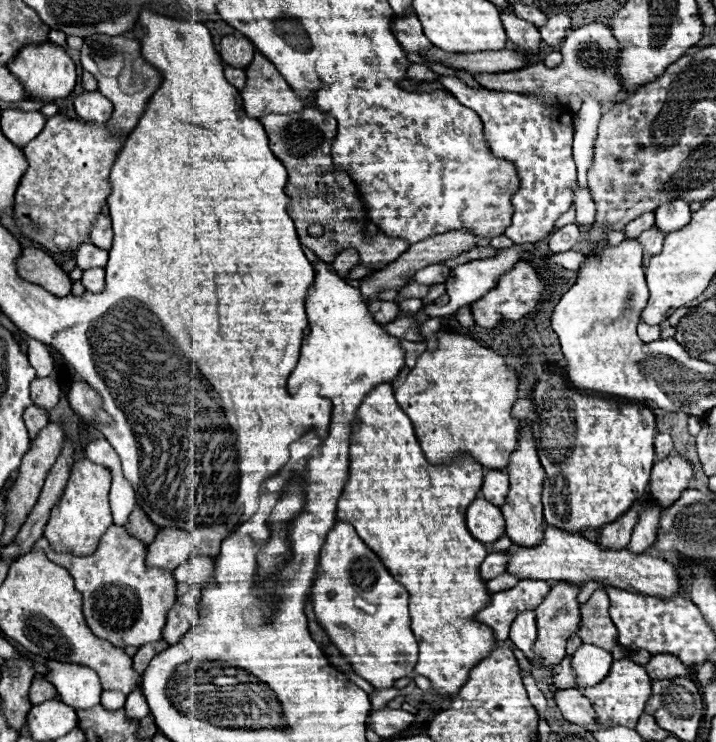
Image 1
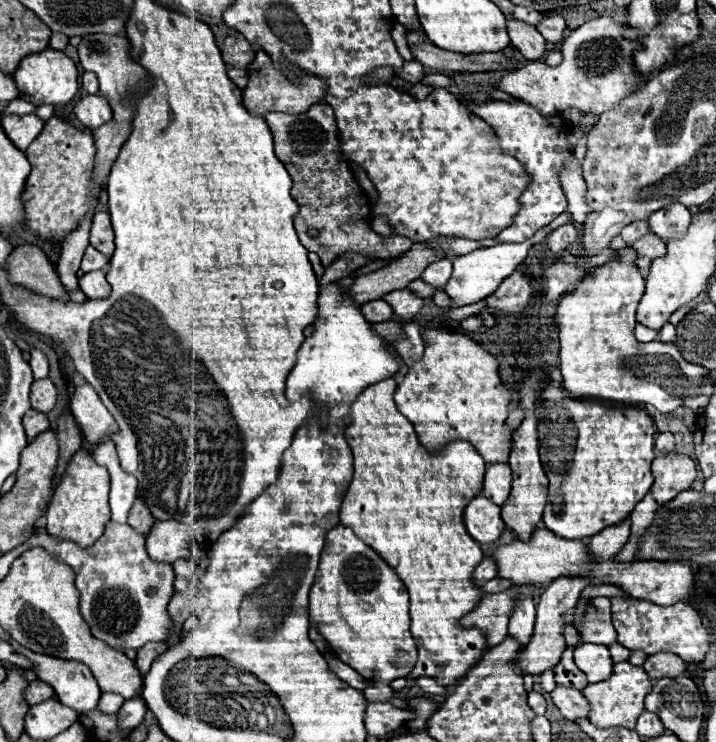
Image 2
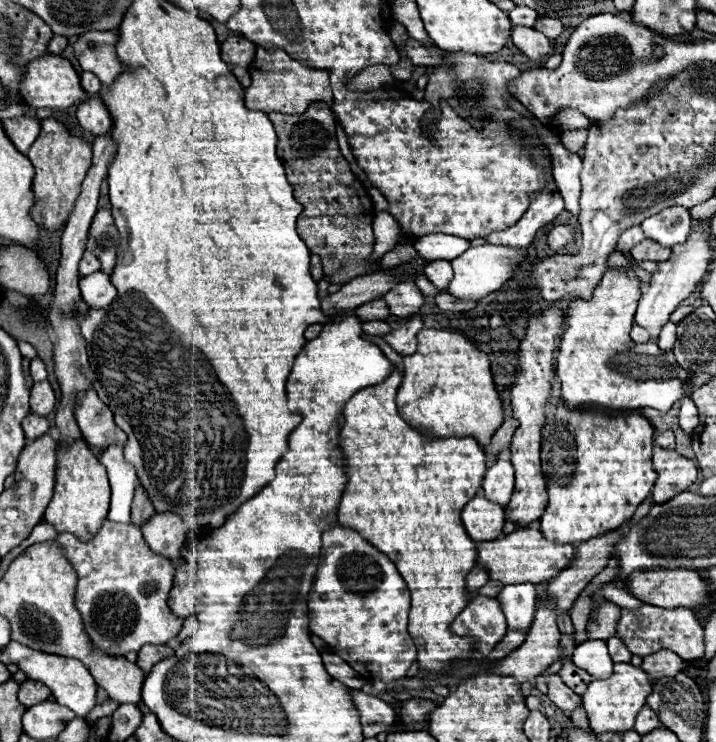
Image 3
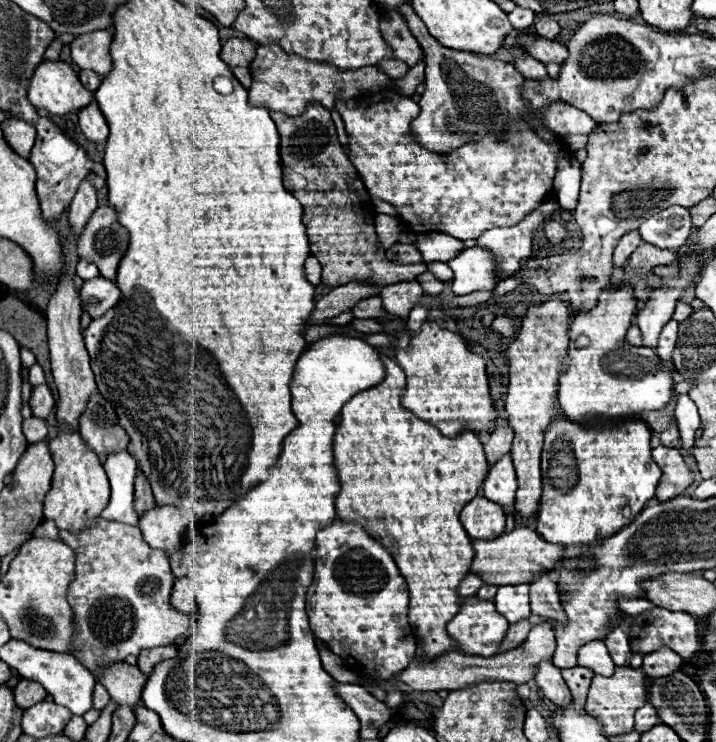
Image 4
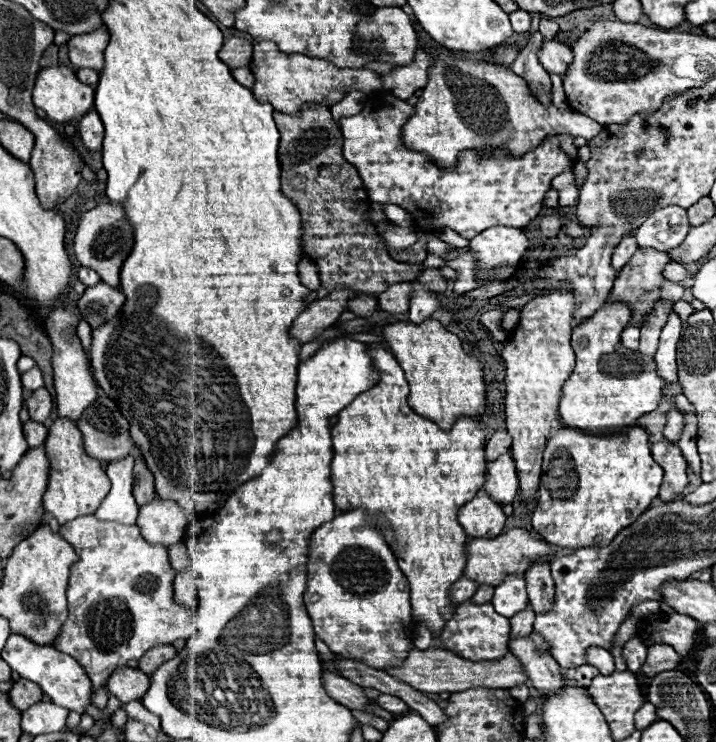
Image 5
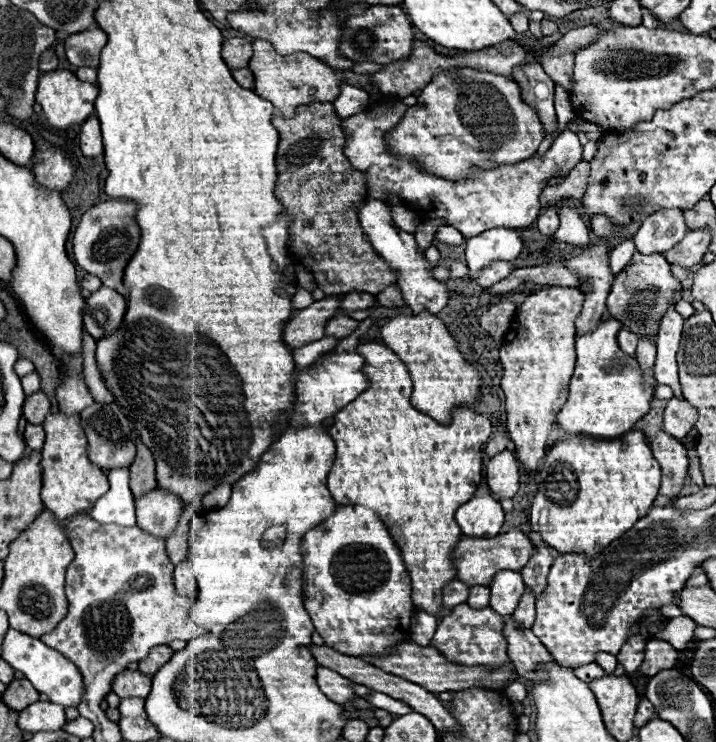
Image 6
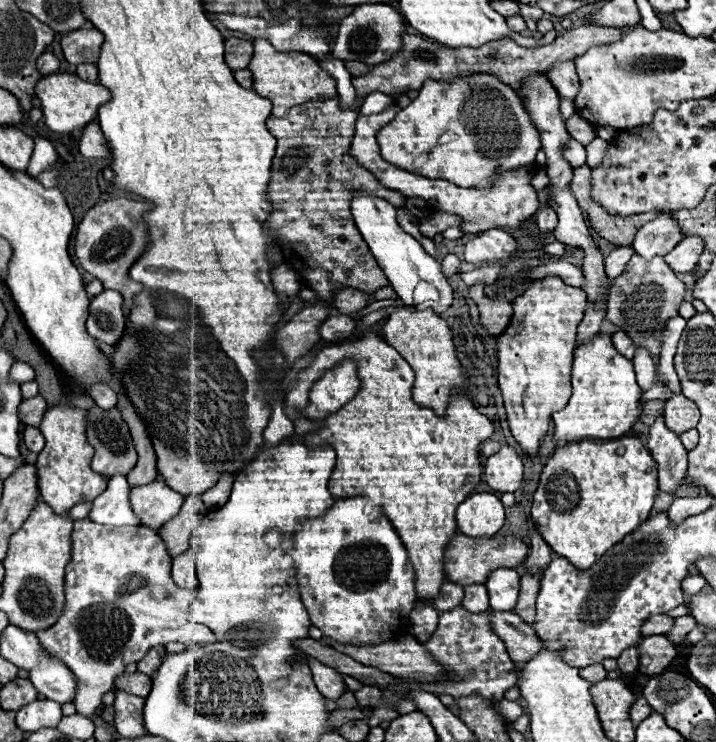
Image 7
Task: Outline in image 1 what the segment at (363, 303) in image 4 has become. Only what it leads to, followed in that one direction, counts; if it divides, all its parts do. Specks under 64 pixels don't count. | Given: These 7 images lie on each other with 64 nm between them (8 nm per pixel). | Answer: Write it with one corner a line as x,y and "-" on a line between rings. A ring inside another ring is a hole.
376,300
376,302
370,302
368,304
368,310
370,310
370,316
378,322
378,324
388,324
392,320
398,318
400,310
394,302
384,302
384,300

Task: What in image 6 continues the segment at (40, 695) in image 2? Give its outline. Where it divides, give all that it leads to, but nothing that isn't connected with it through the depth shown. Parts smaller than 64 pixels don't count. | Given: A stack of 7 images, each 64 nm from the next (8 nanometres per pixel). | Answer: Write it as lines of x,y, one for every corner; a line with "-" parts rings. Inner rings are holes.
26,678
22,680
12,680
8,684
8,688
2,692
2,702
12,708
12,710
24,710
26,706
34,704
40,700
38,690
34,690
34,686
30,686
30,682
26,682

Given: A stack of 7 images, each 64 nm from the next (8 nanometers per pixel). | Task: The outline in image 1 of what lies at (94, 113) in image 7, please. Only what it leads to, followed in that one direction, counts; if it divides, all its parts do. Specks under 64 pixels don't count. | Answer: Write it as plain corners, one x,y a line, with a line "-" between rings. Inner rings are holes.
50,42
42,46
26,46
20,50
14,62
8,64
8,70
22,82
28,100
54,102
58,98
68,98
76,86
76,66
72,58
60,46
54,46

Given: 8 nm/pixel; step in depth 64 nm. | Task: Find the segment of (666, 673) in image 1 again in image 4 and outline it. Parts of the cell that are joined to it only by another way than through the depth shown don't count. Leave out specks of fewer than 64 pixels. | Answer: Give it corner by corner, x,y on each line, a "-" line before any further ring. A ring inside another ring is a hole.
662,646
662,648
658,648
658,650
644,656
642,670
650,678
658,678
658,676
676,672
680,668
680,664
682,664
682,658
674,650

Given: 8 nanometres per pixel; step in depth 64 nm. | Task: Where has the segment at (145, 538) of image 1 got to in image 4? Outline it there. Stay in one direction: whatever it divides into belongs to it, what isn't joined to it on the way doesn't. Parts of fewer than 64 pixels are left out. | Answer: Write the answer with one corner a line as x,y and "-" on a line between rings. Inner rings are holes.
138,470
136,474
136,486
134,486
134,508
138,514
150,510
154,506
154,496
150,490
150,482
146,480
146,476
142,474
142,470

